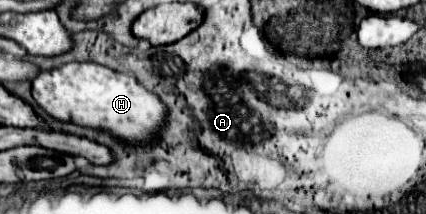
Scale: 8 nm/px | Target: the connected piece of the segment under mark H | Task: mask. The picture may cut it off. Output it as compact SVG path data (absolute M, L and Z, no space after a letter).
M71 61L49 71L41 71L39 77L33 79L33 99L57 119L85 127L101 127L131 143L145 143L153 139L165 117L161 101L153 97L153 93L147 93L133 75L117 73L91 61Z

